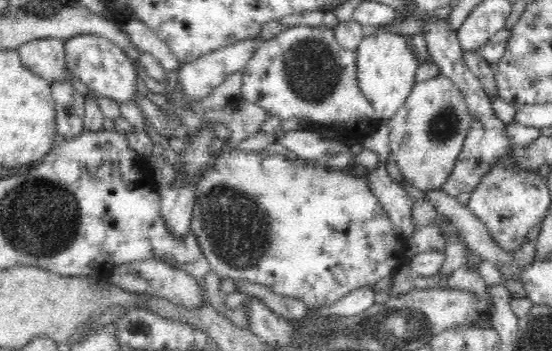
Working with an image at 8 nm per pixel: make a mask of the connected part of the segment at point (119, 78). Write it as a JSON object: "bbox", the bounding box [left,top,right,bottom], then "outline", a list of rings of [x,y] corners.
{"bbox":[65,34,137,103],"outline":[[[80,34],[65,41],[68,71],[78,77],[96,95],[108,97],[118,103],[134,100],[137,93],[136,69],[126,52],[116,43],[96,34]]]}

